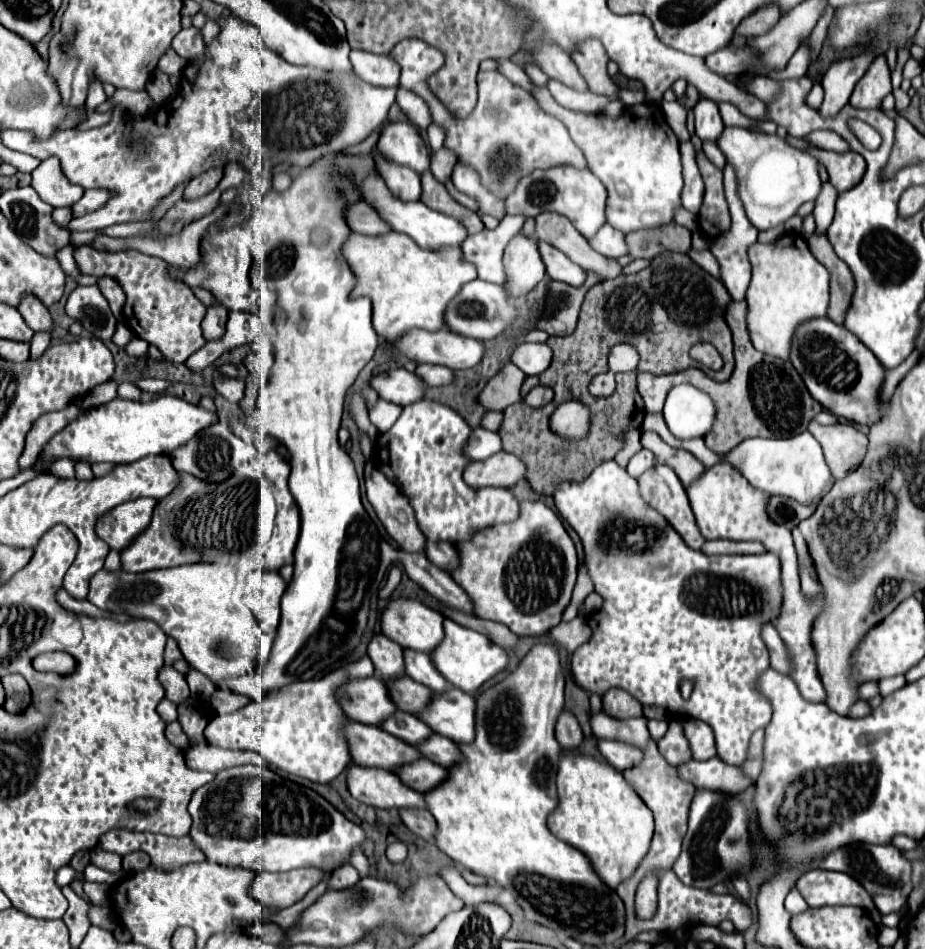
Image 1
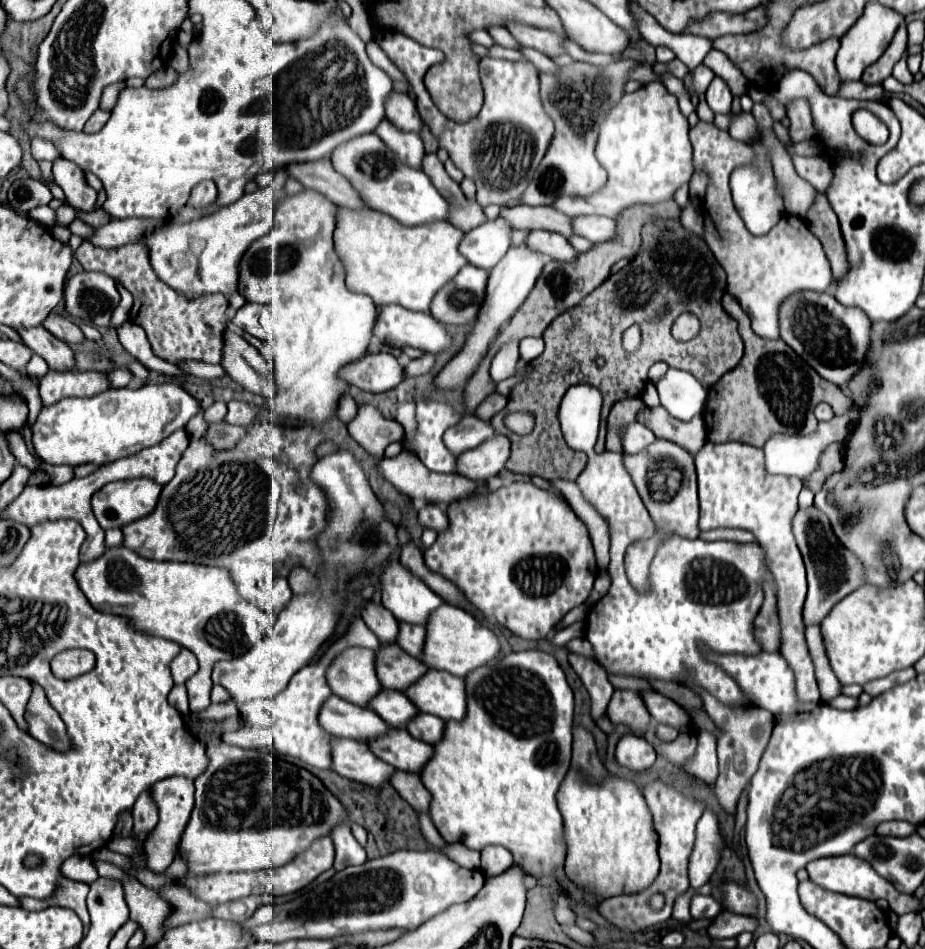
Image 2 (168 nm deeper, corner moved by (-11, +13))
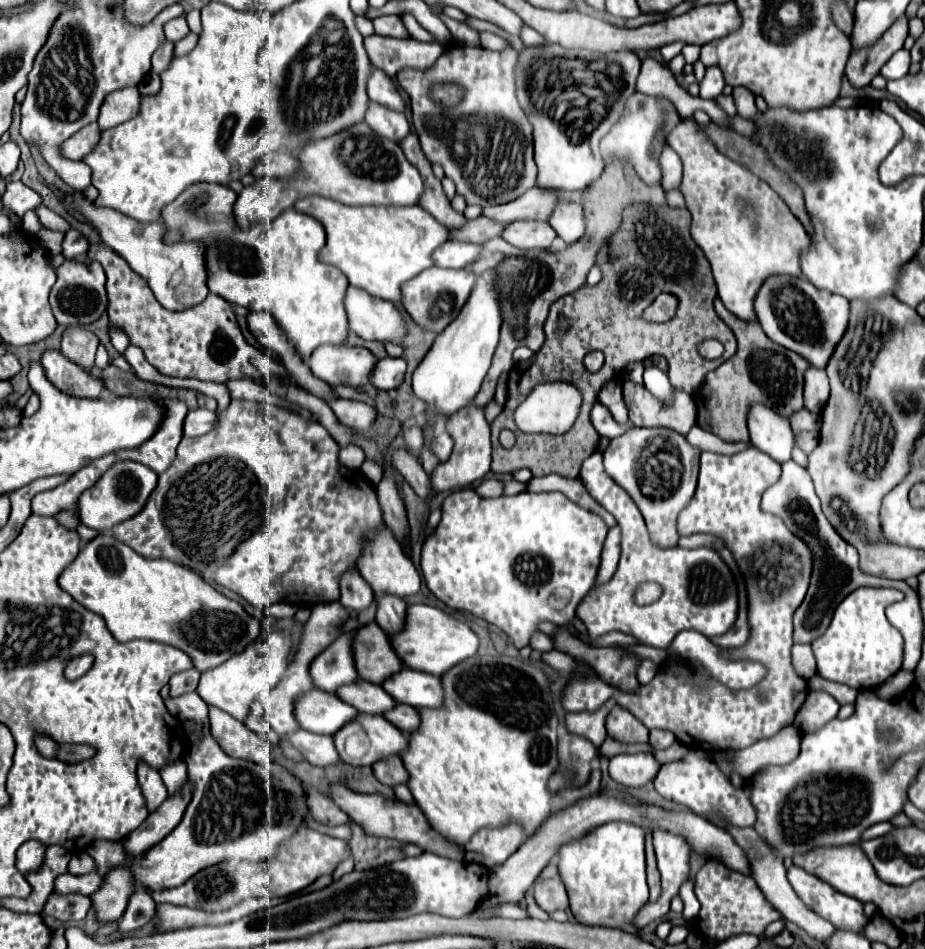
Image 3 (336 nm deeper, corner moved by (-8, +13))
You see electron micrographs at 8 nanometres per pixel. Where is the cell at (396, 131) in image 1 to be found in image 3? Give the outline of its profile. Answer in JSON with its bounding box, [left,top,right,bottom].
[366,66,404,112]

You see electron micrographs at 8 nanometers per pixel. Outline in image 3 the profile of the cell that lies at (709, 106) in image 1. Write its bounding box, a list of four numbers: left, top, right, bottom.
[700,66,724,98]

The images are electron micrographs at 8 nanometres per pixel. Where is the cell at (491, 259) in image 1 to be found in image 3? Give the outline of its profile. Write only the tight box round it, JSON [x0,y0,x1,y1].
[432,240,482,268]

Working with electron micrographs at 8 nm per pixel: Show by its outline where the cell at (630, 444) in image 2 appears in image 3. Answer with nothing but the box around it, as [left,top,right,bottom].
[590,402,632,438]

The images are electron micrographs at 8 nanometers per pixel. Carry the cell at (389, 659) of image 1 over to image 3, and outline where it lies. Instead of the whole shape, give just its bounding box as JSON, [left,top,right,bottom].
[340,570,374,612]

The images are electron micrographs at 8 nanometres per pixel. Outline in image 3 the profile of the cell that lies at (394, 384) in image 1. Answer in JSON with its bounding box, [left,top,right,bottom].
[304,346,376,386]

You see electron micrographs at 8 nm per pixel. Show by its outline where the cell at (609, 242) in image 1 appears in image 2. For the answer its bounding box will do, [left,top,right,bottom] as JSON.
[573,216,617,244]

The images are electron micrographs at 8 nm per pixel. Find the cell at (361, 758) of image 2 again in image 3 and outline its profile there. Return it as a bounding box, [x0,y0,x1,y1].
[288,730,340,766]

